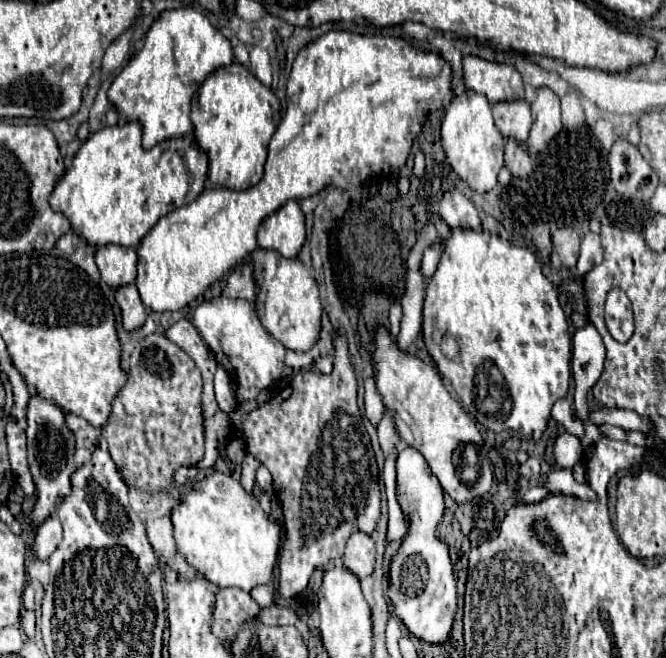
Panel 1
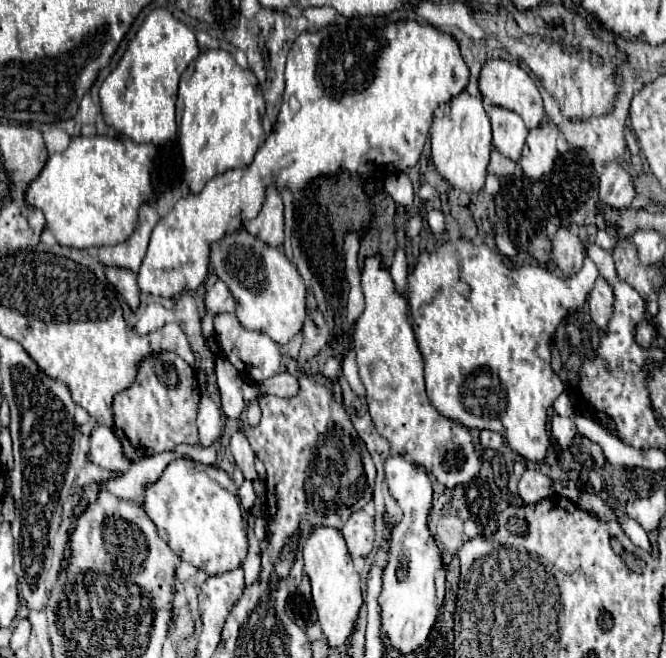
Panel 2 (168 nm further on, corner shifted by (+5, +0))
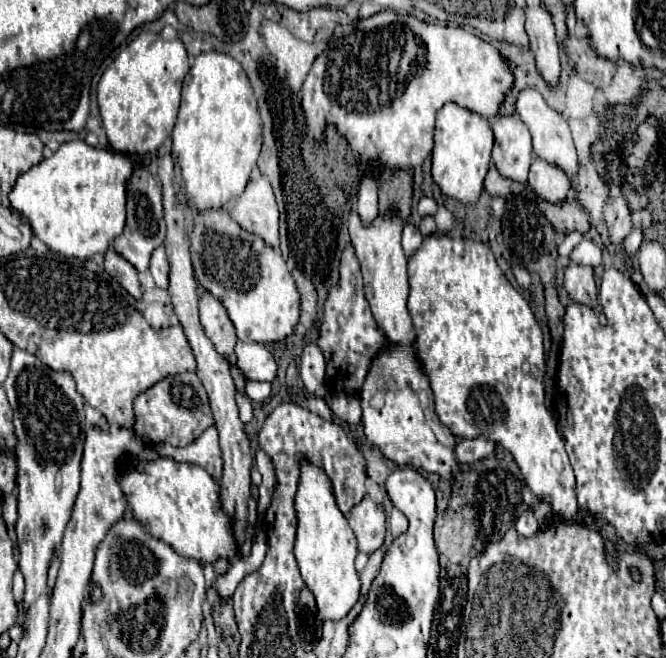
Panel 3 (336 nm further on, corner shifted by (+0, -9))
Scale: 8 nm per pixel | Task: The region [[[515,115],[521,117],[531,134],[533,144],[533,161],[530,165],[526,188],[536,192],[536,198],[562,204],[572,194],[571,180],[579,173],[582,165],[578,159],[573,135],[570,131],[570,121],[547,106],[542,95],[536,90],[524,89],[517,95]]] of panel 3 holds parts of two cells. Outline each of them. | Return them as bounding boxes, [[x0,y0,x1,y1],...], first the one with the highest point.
[[515,89,582,179],[526,156,572,205]]

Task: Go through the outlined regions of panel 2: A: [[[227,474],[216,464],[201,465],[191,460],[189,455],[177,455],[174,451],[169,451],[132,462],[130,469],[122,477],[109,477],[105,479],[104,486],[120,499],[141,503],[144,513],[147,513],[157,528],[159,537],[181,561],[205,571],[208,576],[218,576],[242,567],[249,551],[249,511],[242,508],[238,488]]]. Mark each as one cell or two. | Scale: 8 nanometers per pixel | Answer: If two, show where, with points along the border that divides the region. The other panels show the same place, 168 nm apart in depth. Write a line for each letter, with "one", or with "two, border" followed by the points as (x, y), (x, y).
A: two, border (192, 460), (173, 460), (162, 471), (157, 480), (144, 488), (141, 502)

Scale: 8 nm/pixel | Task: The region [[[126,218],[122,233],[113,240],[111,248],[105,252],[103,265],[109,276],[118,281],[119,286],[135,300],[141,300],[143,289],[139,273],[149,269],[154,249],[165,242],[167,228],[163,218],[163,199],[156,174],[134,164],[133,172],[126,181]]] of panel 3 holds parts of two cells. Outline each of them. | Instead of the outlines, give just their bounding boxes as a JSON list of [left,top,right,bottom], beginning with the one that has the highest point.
[[111,164,167,273],[103,248,143,300]]

